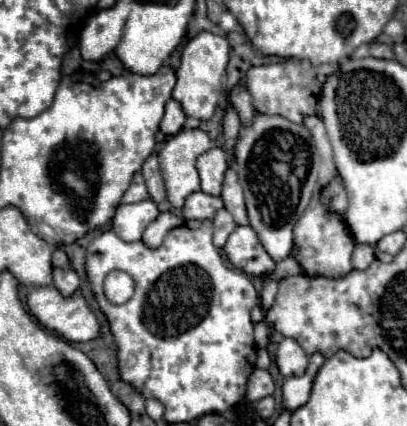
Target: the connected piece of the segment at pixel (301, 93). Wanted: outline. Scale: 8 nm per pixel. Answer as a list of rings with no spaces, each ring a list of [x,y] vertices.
[[[287,59],[283,63],[251,67],[247,73],[247,89],[253,97],[255,111],[265,115],[281,115],[293,123],[303,123],[305,117],[317,113],[321,83],[317,81],[313,67],[295,59]]]

